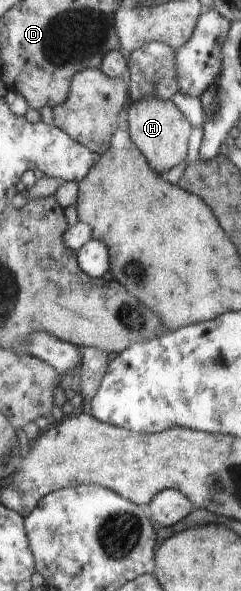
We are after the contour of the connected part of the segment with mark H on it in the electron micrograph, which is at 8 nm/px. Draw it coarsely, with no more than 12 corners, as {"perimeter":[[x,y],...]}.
{"perimeter":[[169,99],[132,101],[131,141],[155,172],[185,161],[189,120]]}

